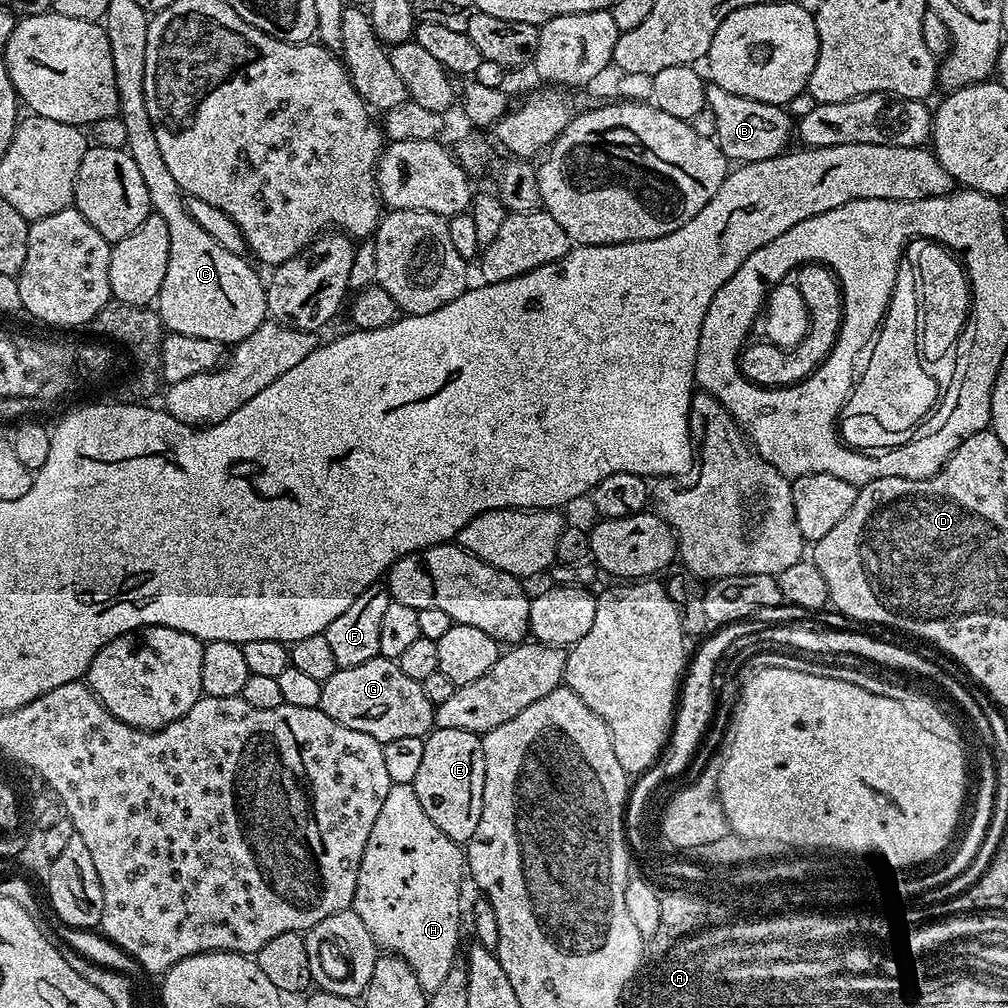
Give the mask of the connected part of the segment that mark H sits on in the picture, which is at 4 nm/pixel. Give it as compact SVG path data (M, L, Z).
M393 784L390 794L386 794L386 802L382 802L382 810L374 822L374 830L370 830L370 842L366 842L366 850L362 854L362 866L358 870L358 886L354 890L351 911L362 918L366 925L366 930L370 930L370 938L374 938L377 949L393 956L400 956L412 968L414 974L418 974L418 982L422 990L431 994L446 982L446 974L450 974L452 968L457 967L456 947L460 944L460 887L466 884L466 852L455 840L446 838L434 822L426 815L426 810L422 810L422 802L418 802L418 794L414 791L411 784Z

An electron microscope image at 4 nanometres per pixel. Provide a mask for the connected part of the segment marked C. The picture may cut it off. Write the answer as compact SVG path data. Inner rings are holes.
M176 186L170 188L154 188L148 192L156 192L156 200L152 204L152 212L164 208L162 222L166 222L166 230L170 230L170 262L166 262L166 278L162 282L162 290L158 297L158 311L161 321L168 332L186 334L194 338L214 338L225 346L235 346L246 339L258 326L265 323L268 316L268 294L265 281L247 264L244 256L227 252L194 218L188 213L185 193Z

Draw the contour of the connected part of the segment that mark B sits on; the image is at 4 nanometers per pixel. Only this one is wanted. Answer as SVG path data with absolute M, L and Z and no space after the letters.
M709 83L706 88L706 107L714 114L715 142L730 162L753 164L766 158L783 156L788 144L794 140L794 116L787 107L778 104L763 104L754 98L742 98Z

